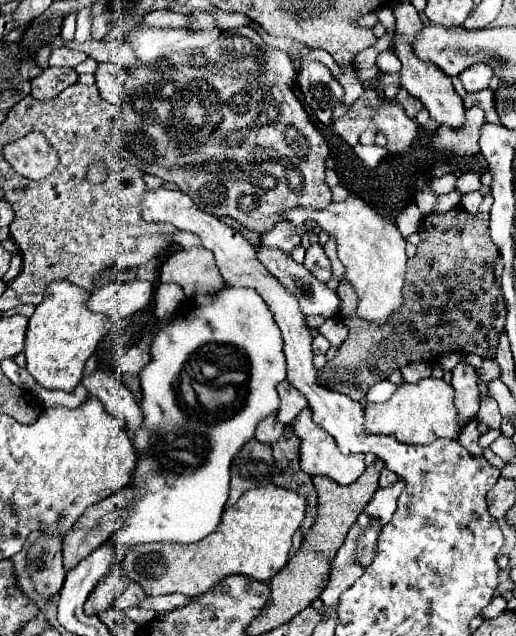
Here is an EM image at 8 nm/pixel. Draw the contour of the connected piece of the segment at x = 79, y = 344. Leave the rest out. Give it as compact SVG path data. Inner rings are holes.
M52 282L44 292L44 300L36 306L28 320L24 354L26 370L32 378L48 390L74 392L84 374L86 360L94 354L98 342L112 328L112 318L104 314L90 312L86 308L88 292L70 282Z

